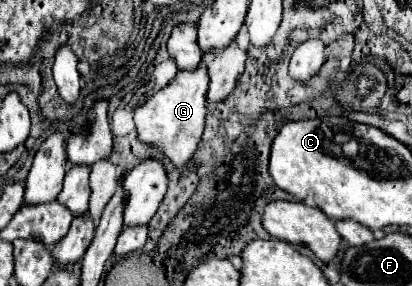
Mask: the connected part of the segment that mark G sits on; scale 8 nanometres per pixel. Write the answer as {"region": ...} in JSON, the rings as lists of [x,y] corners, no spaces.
{"region":[[[200,66],[196,72],[178,72],[168,86],[164,86],[160,92],[150,96],[142,106],[134,110],[138,140],[142,144],[156,146],[178,170],[182,170],[192,160],[202,140],[206,90],[208,90],[208,74],[204,66]]]}

